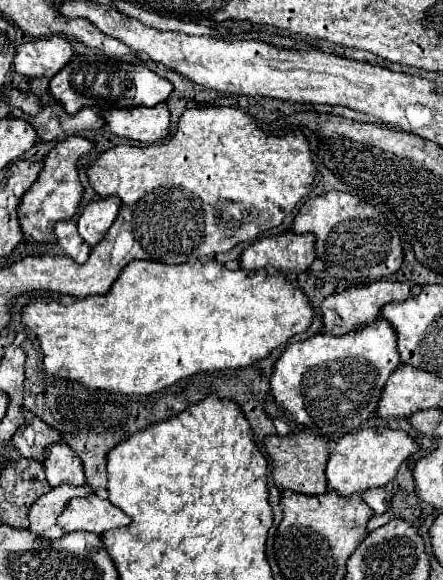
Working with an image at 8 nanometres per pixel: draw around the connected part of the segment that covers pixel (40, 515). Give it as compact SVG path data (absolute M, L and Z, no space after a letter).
M62 484L58 488L52 488L48 494L40 496L38 502L32 504L28 520L28 530L36 534L38 538L62 538L64 530L56 524L56 516L62 512L68 500L74 496L88 496L92 490L88 486L74 486L74 484Z

